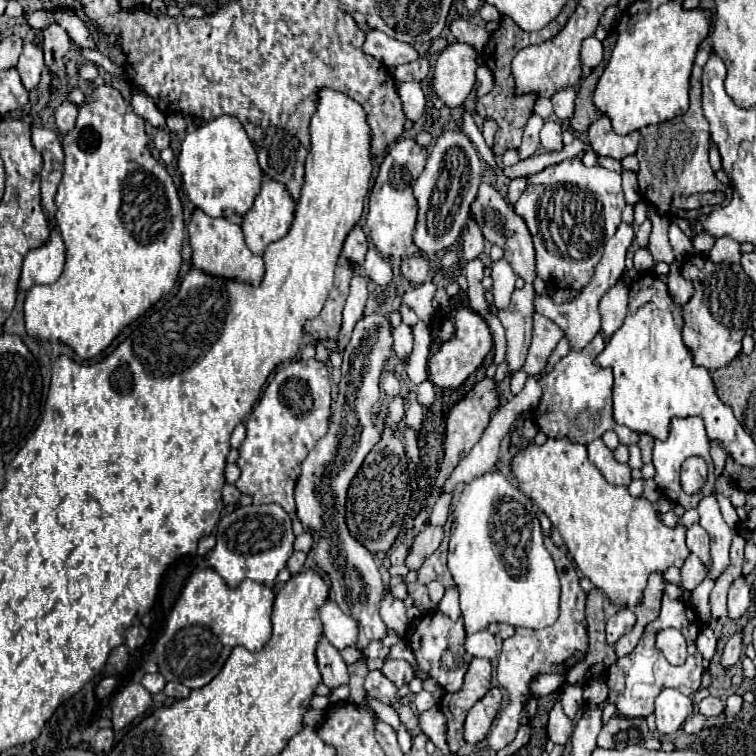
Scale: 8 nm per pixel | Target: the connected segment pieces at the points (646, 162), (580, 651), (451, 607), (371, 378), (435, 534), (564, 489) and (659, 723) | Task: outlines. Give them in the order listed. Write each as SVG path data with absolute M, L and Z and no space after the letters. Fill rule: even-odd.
M694 66L692 78L690 78L690 110L688 110L688 114L683 114L674 120L668 120L668 122L662 122L662 124L646 126L640 130L640 146L636 152L640 164L638 170L640 194L648 204L662 210L662 214L670 212L672 194L674 194L674 186L666 186L666 176L668 176L666 170L670 170L670 168L664 168L664 166L672 166L670 176L674 176L678 194L688 196L696 193L727 191L721 207L727 206L732 199L731 186L725 186L716 178L716 174L708 162L710 132L708 132L708 120L702 114L702 98L700 98L702 84L700 84L700 80L702 80L702 68ZM658 164L664 164L660 172L658 172Z
M550 536L544 538L544 546L552 554L556 562L556 570L562 582L562 598L560 598L560 616L552 626L546 626L542 630L528 630L528 628L516 628L516 634L508 638L502 644L502 652L498 658L498 684L508 692L510 704L500 712L498 722L492 726L488 734L488 746L490 750L498 752L504 746L508 746L518 732L518 714L522 710L522 704L530 698L530 678L534 674L566 674L574 664L578 664L588 650L588 634L582 624L584 620L584 602L586 602L586 592L580 588L580 578L576 574L574 564L570 562L568 554L560 548L554 546Z
M448 588L444 592L444 598L436 604L436 610L440 610L442 614L450 616L452 620L460 618L460 606L458 606L458 590L456 588Z
M370 312L364 314L352 332L352 340L344 350L344 362L342 362L342 380L338 386L338 398L334 402L334 412L330 418L330 428L326 432L326 436L318 442L318 446L314 446L314 450L308 454L308 458L302 464L302 474L296 482L296 508L298 508L298 518L306 528L312 528L316 534L316 562L318 566L330 576L332 582L332 594L334 594L334 602L340 606L340 610L348 616L352 616L358 622L360 628L360 636L356 642L358 650L364 650L370 640L382 640L388 632L386 624L382 622L378 608L380 608L380 600L382 600L382 592L384 592L384 584L382 584L382 576L378 572L378 566L374 562L374 556L358 542L350 536L346 520L344 520L344 512L346 512L346 490L350 486L350 480L354 478L354 474L358 472L358 466L362 466L366 454L372 450L372 446L380 440L380 430L374 426L374 406L378 404L380 398L380 378L384 374L384 368L388 366L388 358L392 354L392 326L388 316L380 314L380 312Z
M428 524L428 528L416 536L416 540L412 544L412 552L406 558L406 566L410 570L418 570L422 566L422 562L428 556L432 556L434 550L440 546L442 538L444 538L444 530Z
M548 438L542 446L530 442L514 454L510 468L518 482L518 488L550 518L552 526L560 532L580 572L596 588L604 590L610 602L614 602L616 606L634 608L642 600L646 580L652 572L666 572L670 566L680 568L690 554L686 546L686 526L664 526L652 502L648 502L646 498L632 498L626 486L608 484L602 478L600 470L588 460L584 444L578 444L570 438Z
M674 688L662 690L656 698L656 728L660 734L672 734L676 732L684 720L692 714L692 698L684 696L682 692Z

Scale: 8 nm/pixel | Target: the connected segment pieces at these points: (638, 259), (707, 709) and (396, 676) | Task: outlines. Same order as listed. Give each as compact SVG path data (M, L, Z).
M640 248L636 254L634 254L634 268L638 272L644 272L644 270L650 270L654 266L654 258L652 254L646 250L646 248Z
M708 696L708 698L704 698L704 700L698 704L698 710L700 710L700 714L704 714L704 716L718 716L718 714L724 710L724 702L722 702L720 698Z
M386 660L386 664L382 666L382 674L390 678L398 688L414 678L412 666L406 660Z

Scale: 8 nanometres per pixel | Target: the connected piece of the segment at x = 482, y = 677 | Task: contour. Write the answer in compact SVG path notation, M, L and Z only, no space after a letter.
M472 658L470 668L464 676L464 686L448 694L444 702L440 702L440 710L446 716L446 736L448 746L452 752L458 752L458 748L464 744L464 720L468 710L486 696L486 692L492 688L492 664L484 658Z

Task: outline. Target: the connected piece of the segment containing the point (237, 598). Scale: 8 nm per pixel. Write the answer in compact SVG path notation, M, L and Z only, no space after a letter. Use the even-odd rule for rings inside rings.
M212 568L194 572L170 610L166 630L156 640L154 652L158 656L158 672L166 680L176 680L190 690L206 686L234 646L244 646L250 652L258 652L270 640L274 592L260 586L254 580L242 580L240 586L230 588Z

